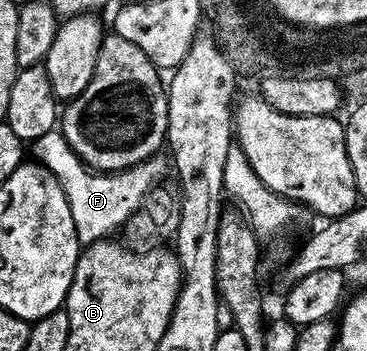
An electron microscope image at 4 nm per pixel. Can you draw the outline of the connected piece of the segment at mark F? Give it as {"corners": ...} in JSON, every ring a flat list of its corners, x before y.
{"corners":[[59,128,51,129,46,135,42,135,42,139,31,142,30,153,32,153,37,162,43,165,45,169,49,169,54,175,54,179,58,179,58,183,62,187,62,191,66,195,66,203,70,203,70,215,74,215,74,231,78,235,81,246,87,247,93,245,95,241,102,241,113,236,115,231,123,230,124,224,128,222,128,217,134,215,139,207,147,199,147,195,153,189,161,184,160,181,164,177,164,165,166,169,166,161,163,156,157,155,149,157,148,160,138,163,129,169,121,169,118,173,101,173,93,171,85,166,84,160,79,157,70,147,70,143,66,143,64,134]]}

